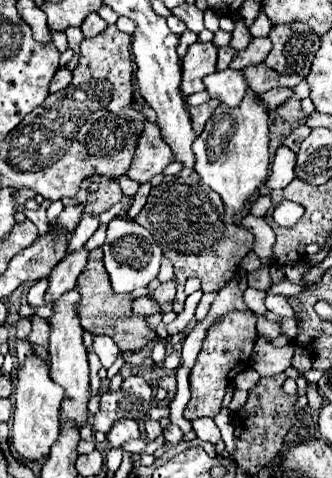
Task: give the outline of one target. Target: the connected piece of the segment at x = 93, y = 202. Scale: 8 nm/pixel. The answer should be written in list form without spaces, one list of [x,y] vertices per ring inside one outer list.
[[[95,176],[93,180],[99,182],[99,188],[95,192],[89,190],[87,182],[83,182],[81,192],[75,198],[65,198],[63,206],[83,204],[83,214],[101,216],[101,212],[109,210],[113,204],[117,204],[123,198],[123,190],[117,182],[113,182],[109,178],[103,178],[103,176]]]

